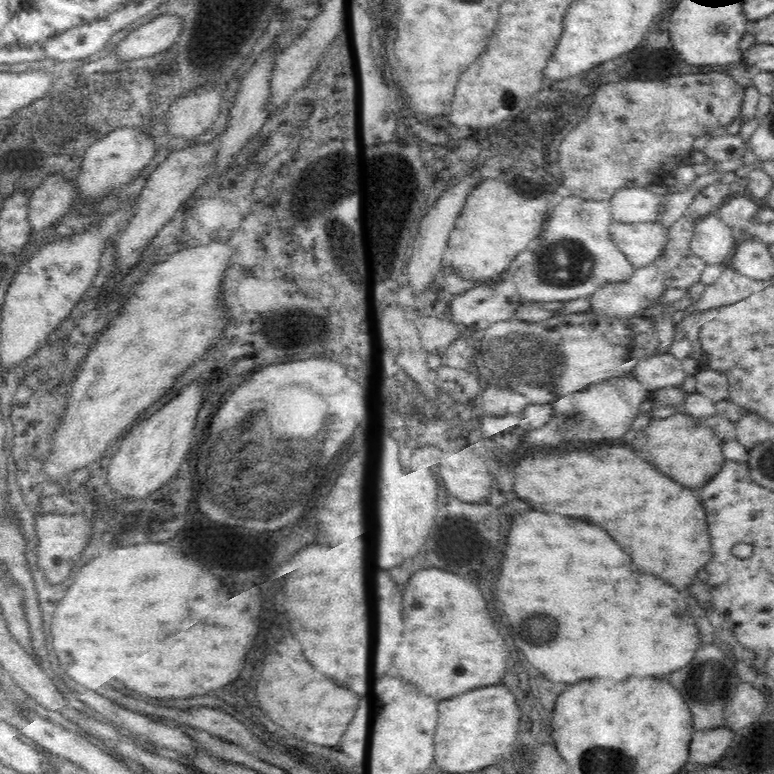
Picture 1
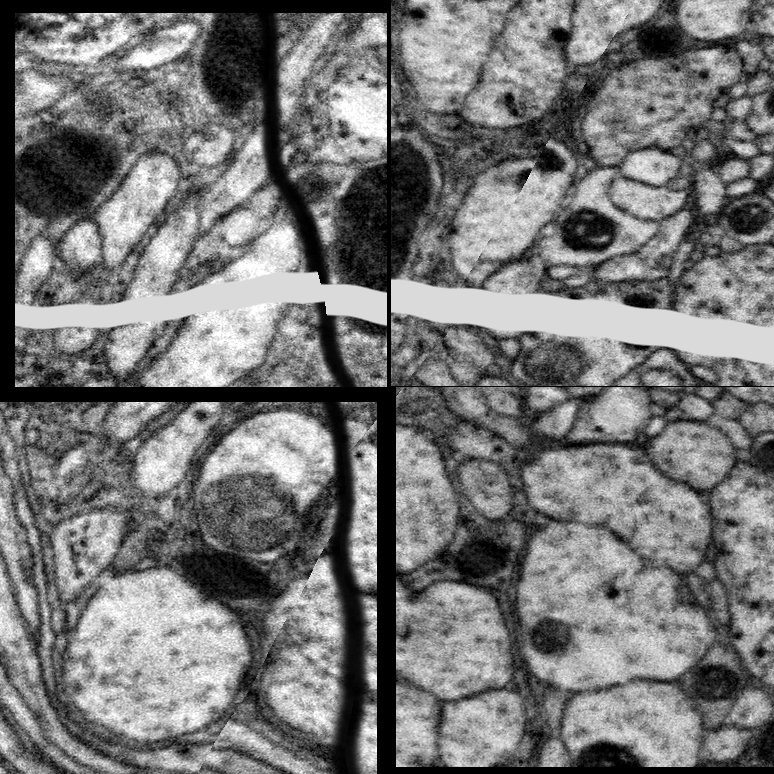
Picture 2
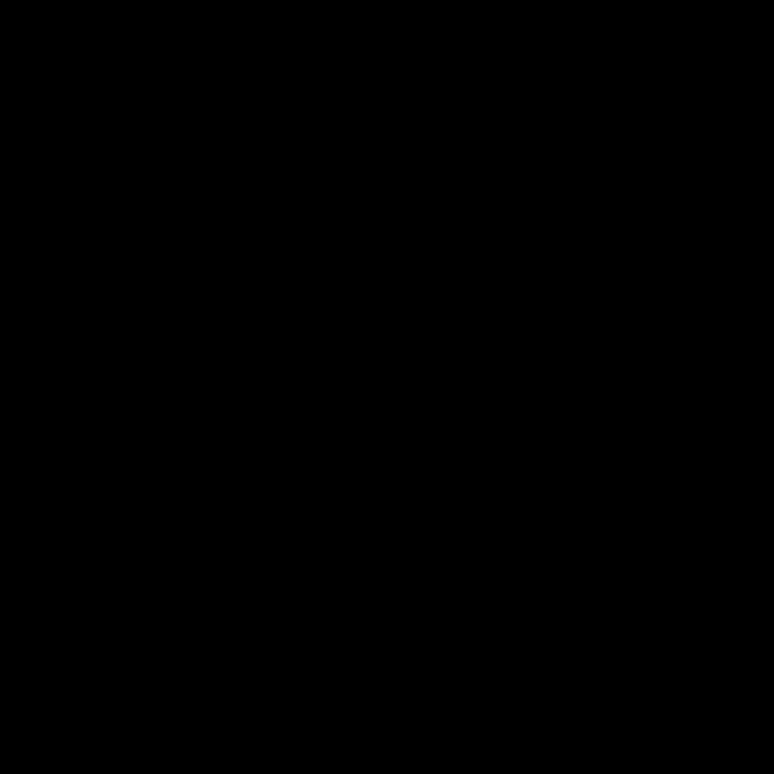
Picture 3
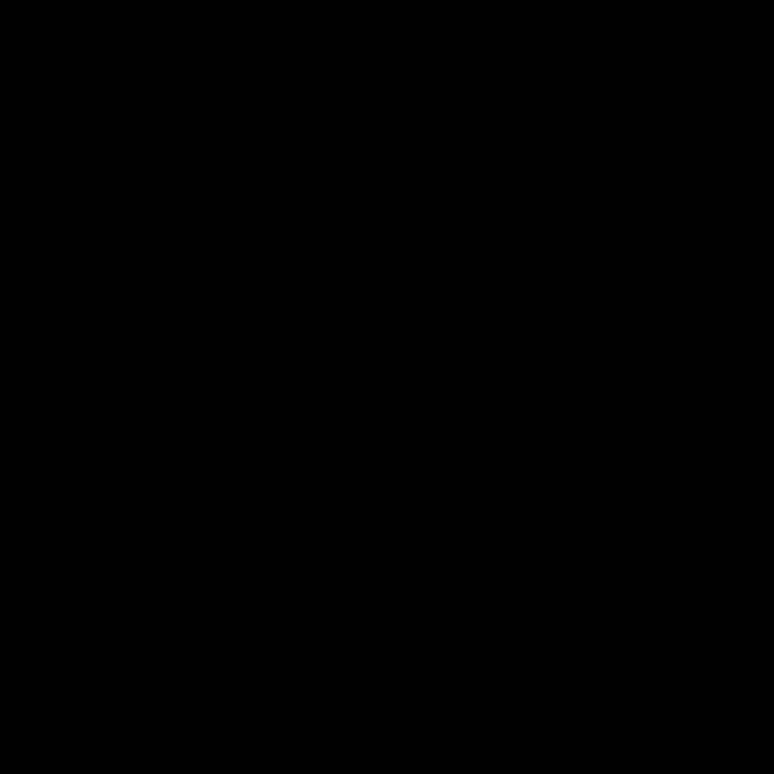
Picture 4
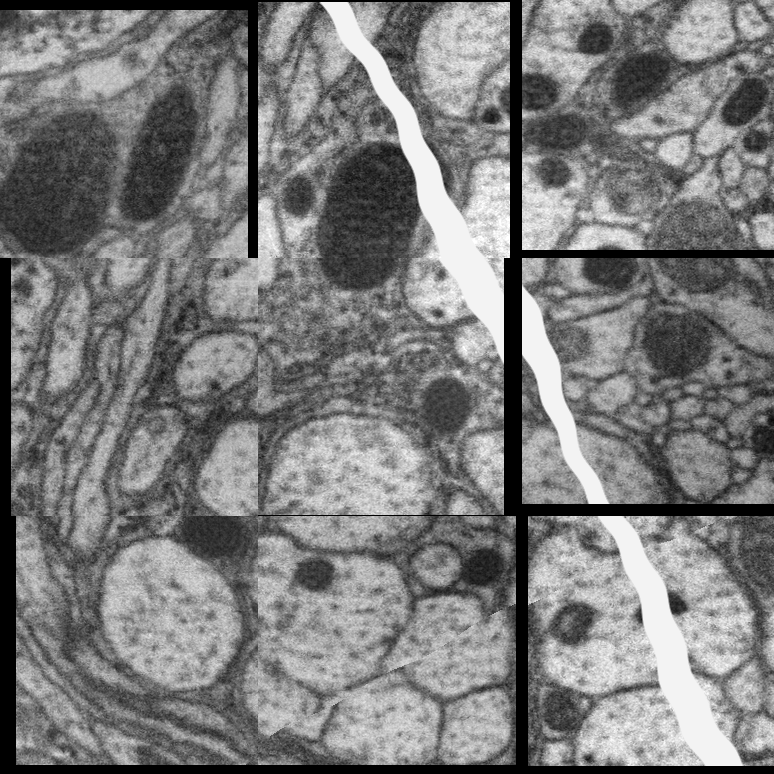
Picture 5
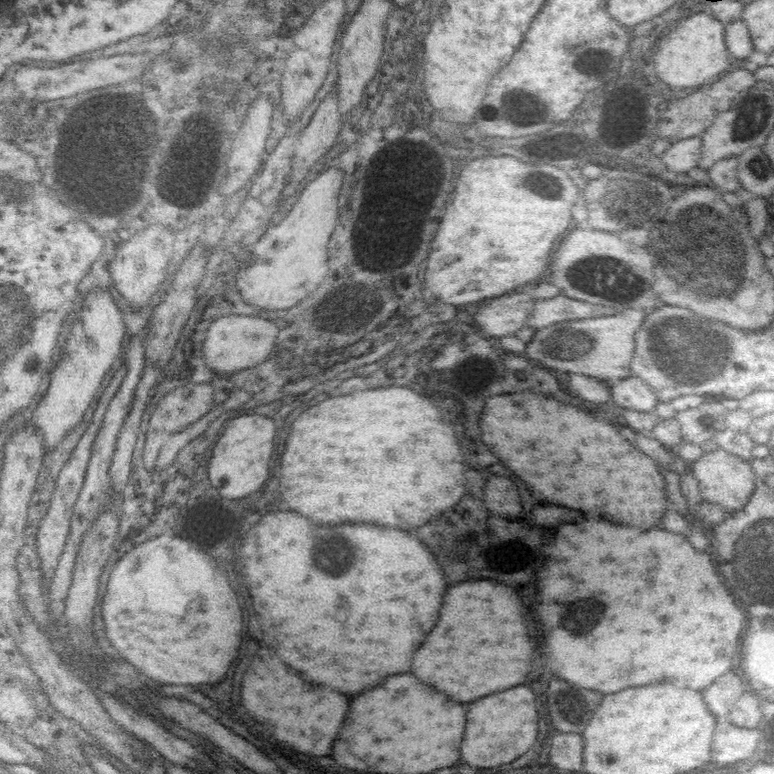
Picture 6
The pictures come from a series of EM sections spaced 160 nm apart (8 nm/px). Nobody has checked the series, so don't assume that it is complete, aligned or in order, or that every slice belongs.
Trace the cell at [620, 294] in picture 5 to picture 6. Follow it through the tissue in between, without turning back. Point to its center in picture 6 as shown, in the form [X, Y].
[564, 309]

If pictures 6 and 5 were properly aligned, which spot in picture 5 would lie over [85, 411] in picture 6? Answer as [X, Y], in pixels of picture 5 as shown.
[66, 420]

